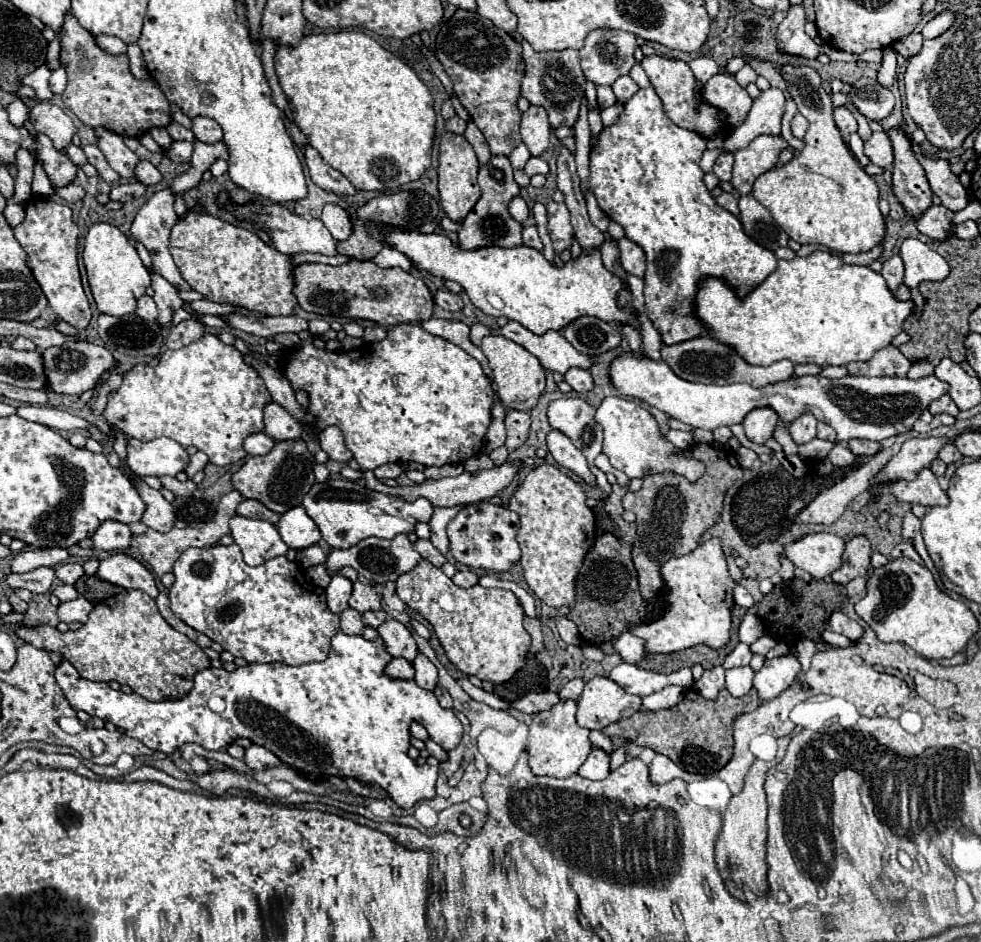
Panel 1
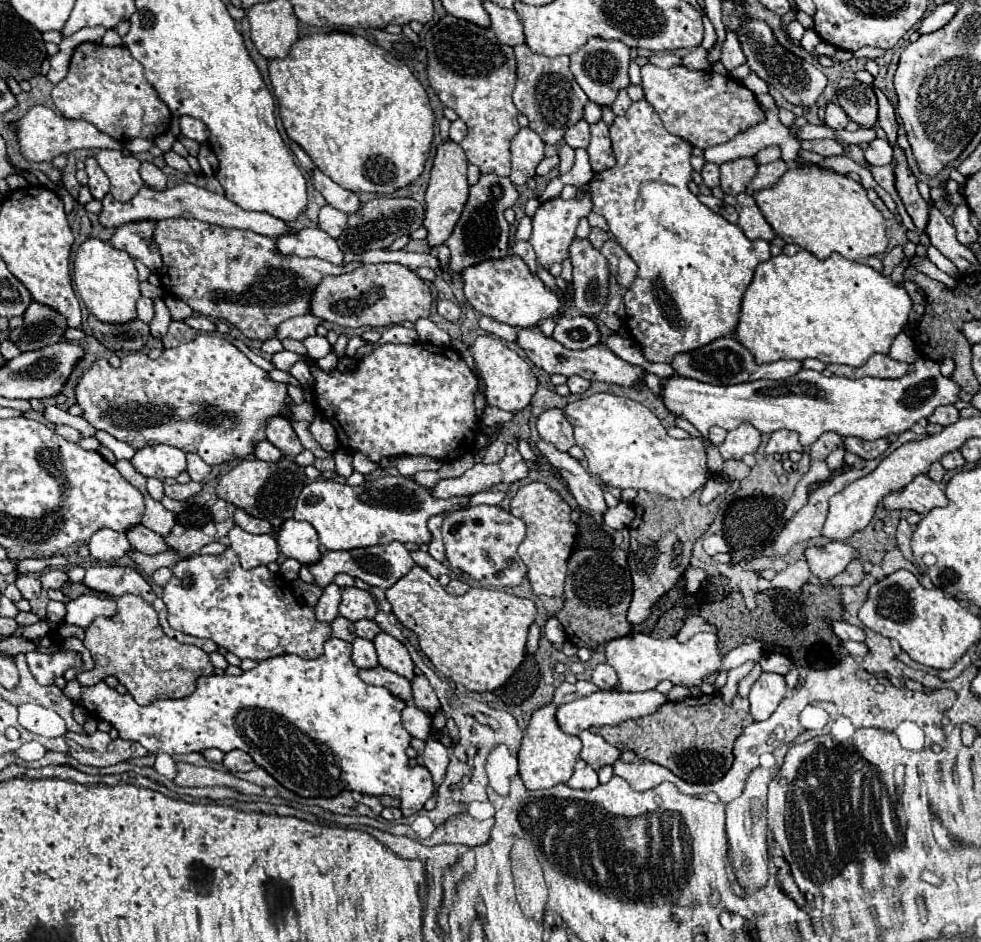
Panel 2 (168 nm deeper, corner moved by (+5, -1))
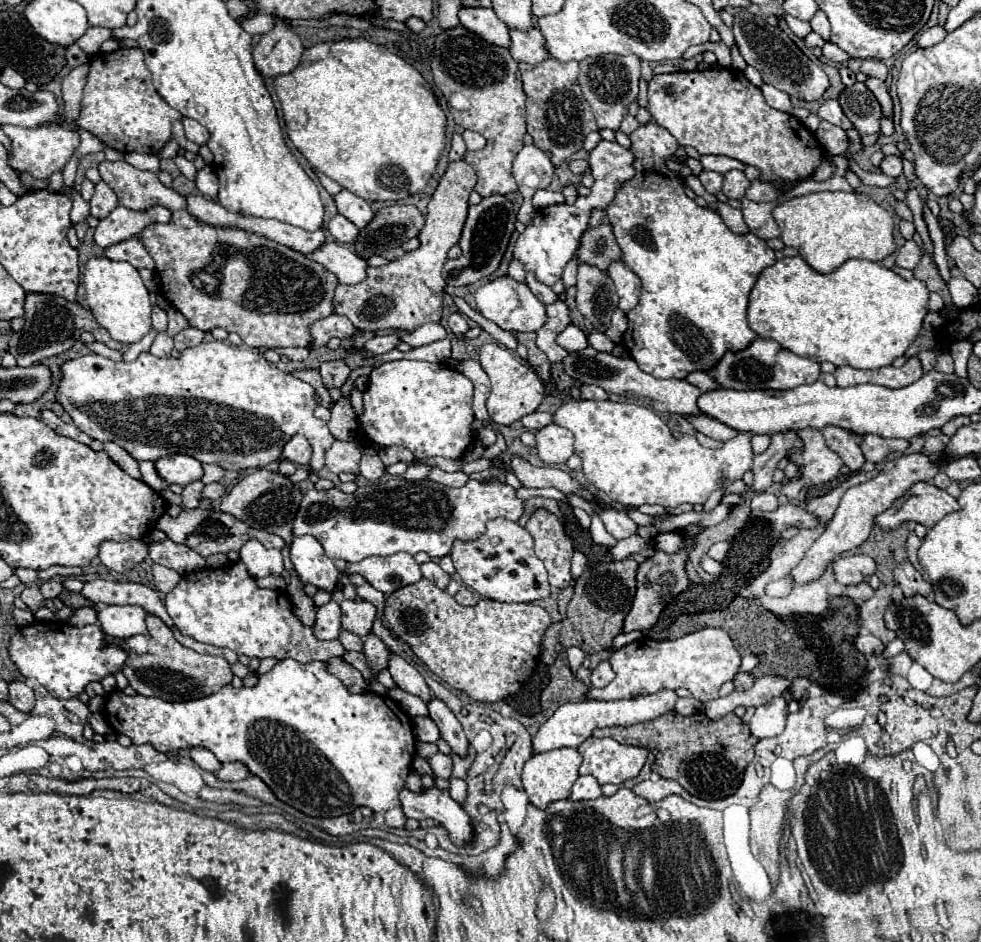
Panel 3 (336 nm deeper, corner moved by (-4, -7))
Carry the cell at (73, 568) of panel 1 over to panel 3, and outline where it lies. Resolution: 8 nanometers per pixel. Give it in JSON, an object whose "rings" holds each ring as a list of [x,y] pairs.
{"rings":[[[47,580],[47,582],[43,582],[43,584],[39,586],[39,590],[41,590],[41,594],[43,594],[45,598],[57,598],[59,592],[63,590],[63,586],[61,586],[59,580]]]}

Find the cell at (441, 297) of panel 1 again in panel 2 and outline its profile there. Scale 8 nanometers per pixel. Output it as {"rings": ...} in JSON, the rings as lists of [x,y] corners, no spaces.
{"rings":[[[438,300],[438,314],[444,316],[446,320],[458,320],[462,310],[458,304],[454,304],[450,300]]]}

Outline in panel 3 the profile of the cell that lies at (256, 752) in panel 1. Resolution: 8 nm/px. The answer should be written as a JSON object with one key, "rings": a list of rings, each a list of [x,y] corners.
{"rings":[[[227,762],[221,766],[219,772],[215,772],[215,776],[223,782],[235,782],[235,780],[243,780],[249,776],[247,772],[247,766],[245,764],[239,764],[239,762]]]}

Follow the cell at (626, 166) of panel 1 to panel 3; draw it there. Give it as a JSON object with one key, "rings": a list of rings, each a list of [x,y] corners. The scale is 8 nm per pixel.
{"rings":[[[649,122],[639,126],[629,138],[637,174],[619,188],[615,200],[607,206],[607,218],[615,228],[623,262],[641,280],[639,304],[627,314],[629,328],[623,334],[623,346],[637,366],[655,378],[685,378],[697,370],[707,372],[725,352],[741,352],[757,338],[747,326],[749,292],[761,270],[775,264],[775,252],[753,234],[733,234],[717,212],[701,208],[687,198],[683,178],[671,178],[671,170],[665,166],[665,160],[673,158],[677,150],[677,140],[665,128]]]}

